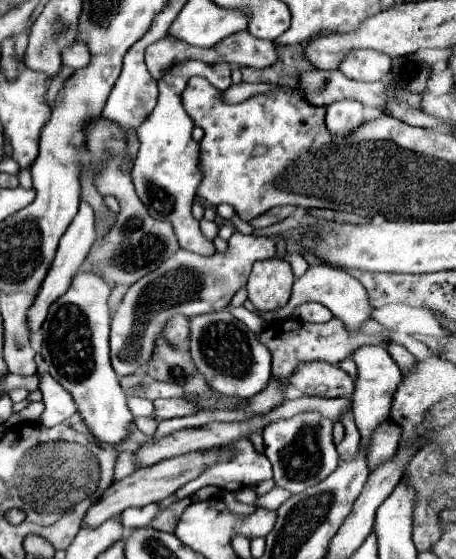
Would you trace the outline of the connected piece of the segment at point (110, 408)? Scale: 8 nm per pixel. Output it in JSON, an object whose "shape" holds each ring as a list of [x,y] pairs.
{"shape":[[[79,270],[73,276],[69,290],[59,300],[55,300],[55,304],[51,304],[51,308],[49,308],[47,320],[43,324],[43,350],[41,350],[41,356],[47,362],[49,374],[63,388],[67,388],[67,392],[73,396],[77,414],[81,416],[81,420],[89,428],[89,432],[93,434],[95,444],[101,448],[117,446],[117,444],[129,440],[131,438],[129,426],[135,420],[131,410],[127,408],[127,394],[119,386],[119,378],[109,362],[109,306],[107,306],[109,294],[111,294],[111,288],[103,282],[103,278],[99,278],[95,272]]]}

